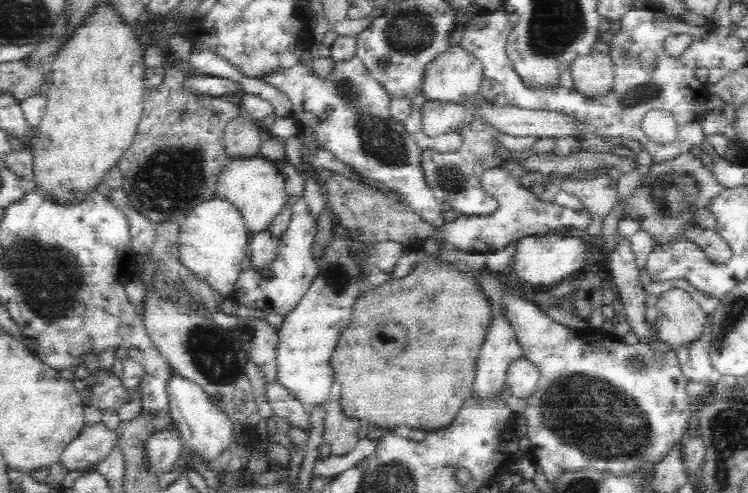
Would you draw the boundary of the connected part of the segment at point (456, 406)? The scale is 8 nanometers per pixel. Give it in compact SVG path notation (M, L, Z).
M427 256L420 262L417 262L412 272L404 276L404 278L397 279L391 276L390 280L374 287L374 289L366 292L364 296L360 296L356 300L350 324L342 330L332 358L330 358L330 367L332 367L332 372L334 373L333 384L335 386L335 393L338 395L338 403L342 407L342 413L357 421L366 420L372 426L388 430L392 430L396 426L408 426L408 428L425 430L426 433L429 433L430 431L437 431L448 426L456 418L456 414L459 413L466 399L470 399L474 372L476 372L476 360L478 360L480 346L485 341L486 332L488 332L492 319L492 309L490 309L490 304L485 298L485 294L480 291L476 275L469 269L465 269L462 265L443 262L442 260L432 259Z

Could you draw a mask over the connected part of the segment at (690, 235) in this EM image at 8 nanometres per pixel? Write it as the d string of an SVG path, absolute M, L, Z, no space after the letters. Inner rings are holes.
M688 225L685 230L685 239L697 244L714 264L726 263L731 258L731 248L715 230Z

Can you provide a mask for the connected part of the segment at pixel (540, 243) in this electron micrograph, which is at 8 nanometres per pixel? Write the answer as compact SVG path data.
M542 235L541 237L528 236L516 242L516 252L512 256L512 274L528 282L532 286L550 286L550 284L563 284L575 272L579 272L586 264L589 253L586 244L580 237L560 237L558 235Z

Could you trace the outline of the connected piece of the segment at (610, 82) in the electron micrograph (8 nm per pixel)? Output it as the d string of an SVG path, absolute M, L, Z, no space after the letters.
M593 51L588 56L580 56L569 71L575 91L587 98L602 98L614 88L615 67L609 54Z

